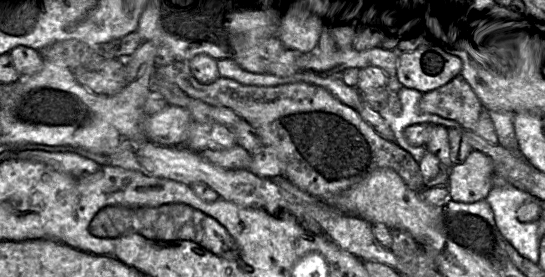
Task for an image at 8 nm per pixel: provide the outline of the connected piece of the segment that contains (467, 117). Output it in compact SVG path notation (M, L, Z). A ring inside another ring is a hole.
M457 76L448 84L424 93L419 105L420 111L454 120L462 129L474 131L483 111L483 105L470 84Z

